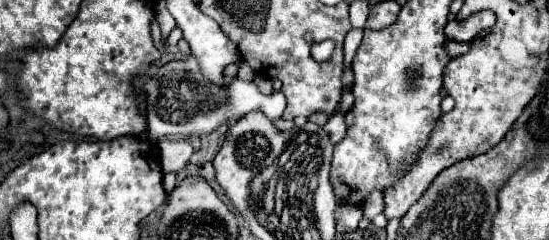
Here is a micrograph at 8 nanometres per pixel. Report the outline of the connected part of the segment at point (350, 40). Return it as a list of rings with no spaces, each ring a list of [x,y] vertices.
[[[351,29],[345,37],[345,65],[351,65],[355,51],[363,39],[363,29]]]

